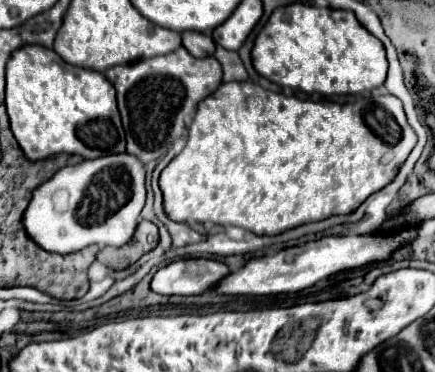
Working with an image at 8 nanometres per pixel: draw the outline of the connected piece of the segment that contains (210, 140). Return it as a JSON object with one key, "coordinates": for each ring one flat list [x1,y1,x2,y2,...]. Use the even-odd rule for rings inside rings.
{"coordinates":[[233,81,233,83,223,83,221,89,217,89,217,93,205,97,205,101,201,101,197,105,197,113,193,117,193,123,189,127,189,135,187,135,187,145,185,149,171,159,171,163,161,171,159,177,159,187,163,191,163,205,167,215,173,221,187,221,187,219,195,219,195,221,213,221,213,223,223,223,223,225,239,225,247,231,253,231,257,235,277,235,285,229,309,223,309,221,321,221,327,219,331,215,345,215,355,211,369,195,377,193,379,189,383,189,387,183,393,181,397,167,403,165,403,161,407,159,409,151,415,147,417,137,413,133,413,129,407,125,405,121,405,113,401,107,401,101,397,101,397,97,393,95,379,95,379,97,369,97,369,99,357,99,355,103,333,103,329,99,323,101,303,101,297,97,287,97,283,93,273,93,267,91,251,81]]}

